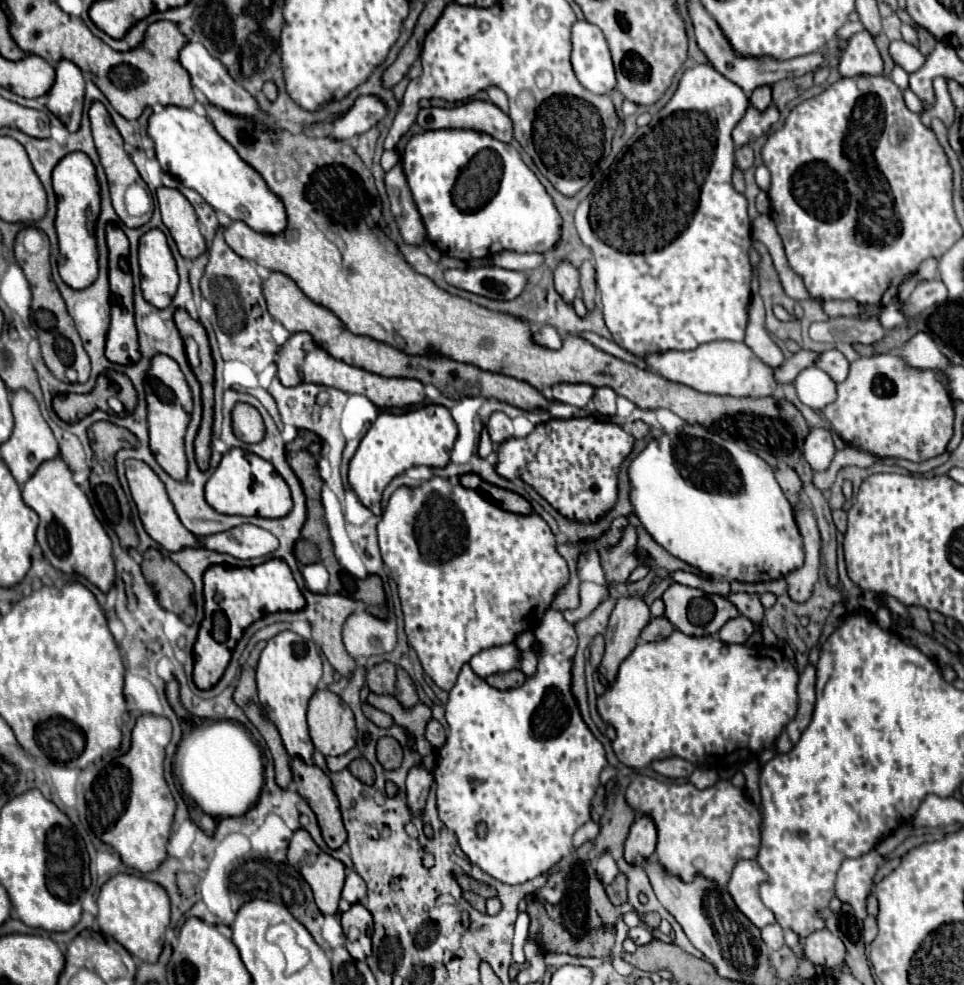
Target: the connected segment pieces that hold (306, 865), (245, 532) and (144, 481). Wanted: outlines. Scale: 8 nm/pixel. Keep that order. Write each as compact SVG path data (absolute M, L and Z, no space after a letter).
M299 828L295 830L291 842L289 842L289 852L287 852L287 858L289 862L295 866L299 866L299 872L301 876L309 882L311 890L313 890L313 896L315 896L315 904L317 908L323 912L323 914L337 914L337 904L339 904L339 898L341 898L341 888L343 888L343 880L345 880L345 866L343 862L335 860L333 856L325 854L315 842L313 838L309 836L307 830Z
M241 524L225 532L205 536L205 546L215 552L231 554L239 560L247 560L247 558L259 558L271 554L273 550L277 550L279 542L271 532L259 526Z
M125 460L125 474L127 474L131 496L133 496L133 502L137 504L143 528L157 544L161 544L169 552L181 550L183 546L197 546L199 544L197 536L193 536L181 524L171 500L167 498L167 490L163 490L163 482L159 482L159 476L145 462L141 462L141 460Z

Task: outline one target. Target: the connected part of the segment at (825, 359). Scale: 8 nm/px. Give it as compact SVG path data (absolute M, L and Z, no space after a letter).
M839 350L821 352L815 366L821 368L823 372L827 372L833 382L843 382L847 378L847 374L849 374L849 362Z

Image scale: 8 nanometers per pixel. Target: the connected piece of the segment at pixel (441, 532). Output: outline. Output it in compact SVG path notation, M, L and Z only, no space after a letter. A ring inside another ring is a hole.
M433 476L429 482L425 484L419 484L415 488L409 488L409 486L401 486L397 488L391 498L389 498L389 504L385 508L385 512L381 514L381 520L377 524L377 532L379 532L379 548L381 548L381 558L383 562L387 564L393 580L397 582L397 588L399 588L399 600L401 600L401 608L403 608L403 618L405 618L405 634L407 634L407 640L409 644L413 646L413 650L417 652L421 664L423 664L423 670L425 674L445 692L449 692L453 686L455 686L455 680L457 680L457 674L461 670L461 666L465 662L469 662L475 654L479 654L481 650L485 648L491 648L491 646L503 646L503 644L511 644L521 632L525 630L535 630L539 626L539 620L543 618L545 610L549 608L549 604L553 602L555 594L559 588L563 588L569 580L569 568L567 568L567 562L563 556L557 554L555 550L555 536L551 532L551 528L547 526L547 522L531 512L527 516L523 514L513 514L513 512L507 512L503 510L501 506L497 506L495 502L489 502L487 498L483 498L481 494L477 494L475 490L469 490L469 488L463 488L461 484L451 484L447 478L441 478L441 476Z

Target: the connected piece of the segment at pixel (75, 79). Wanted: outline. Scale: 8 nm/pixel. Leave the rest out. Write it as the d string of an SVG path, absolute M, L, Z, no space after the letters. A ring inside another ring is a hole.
M59 60L55 66L55 82L47 92L47 108L67 126L67 130L77 130L83 98L85 80L81 70L69 60Z

